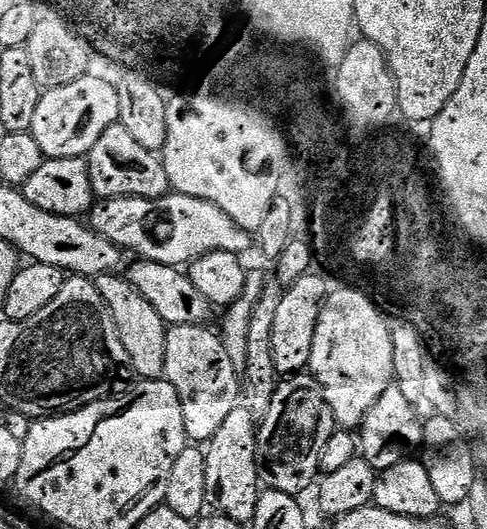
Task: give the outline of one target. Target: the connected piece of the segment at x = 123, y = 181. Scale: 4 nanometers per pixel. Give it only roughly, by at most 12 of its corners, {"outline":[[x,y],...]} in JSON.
{"outline":[[116,122],[85,156],[103,199],[171,194],[159,152]]}

